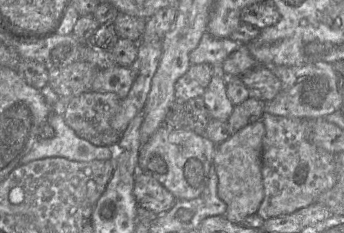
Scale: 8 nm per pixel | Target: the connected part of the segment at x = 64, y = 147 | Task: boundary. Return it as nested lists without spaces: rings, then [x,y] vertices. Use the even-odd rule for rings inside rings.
[[[50,113],[47,123],[54,129],[53,138],[39,140],[25,155],[19,165],[31,161],[48,158],[63,157],[72,161],[89,162],[93,160],[112,160],[114,169],[114,148],[110,146],[96,146],[78,137],[75,132],[66,125],[64,117]]]

